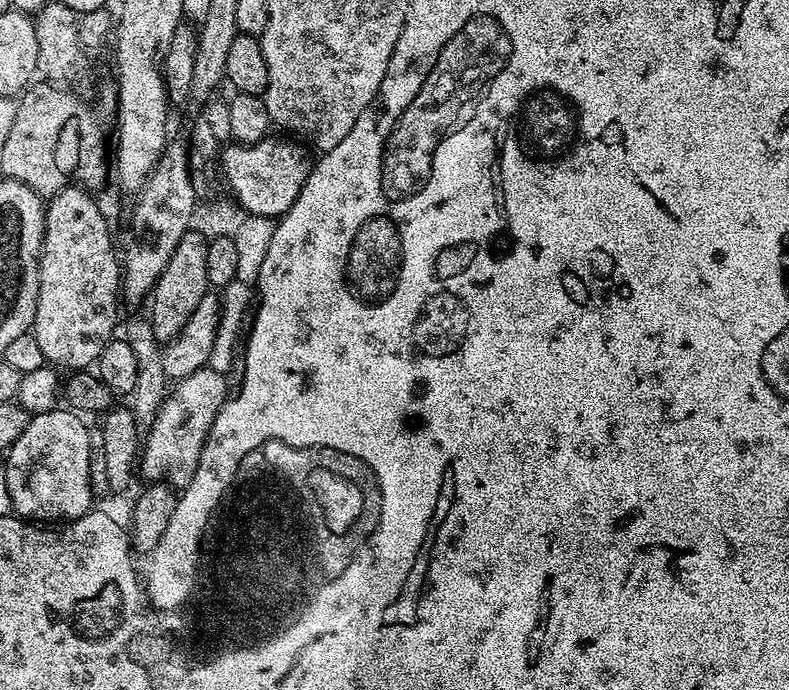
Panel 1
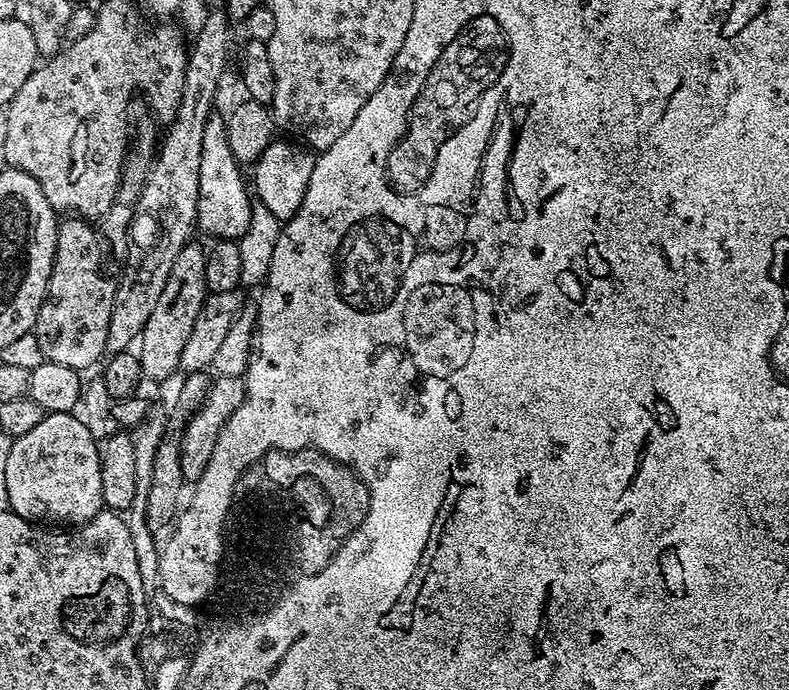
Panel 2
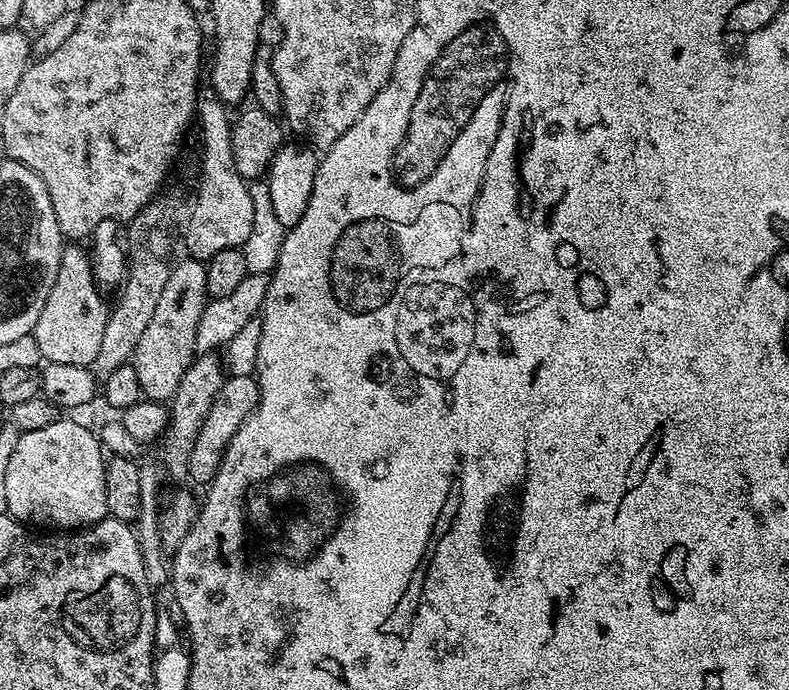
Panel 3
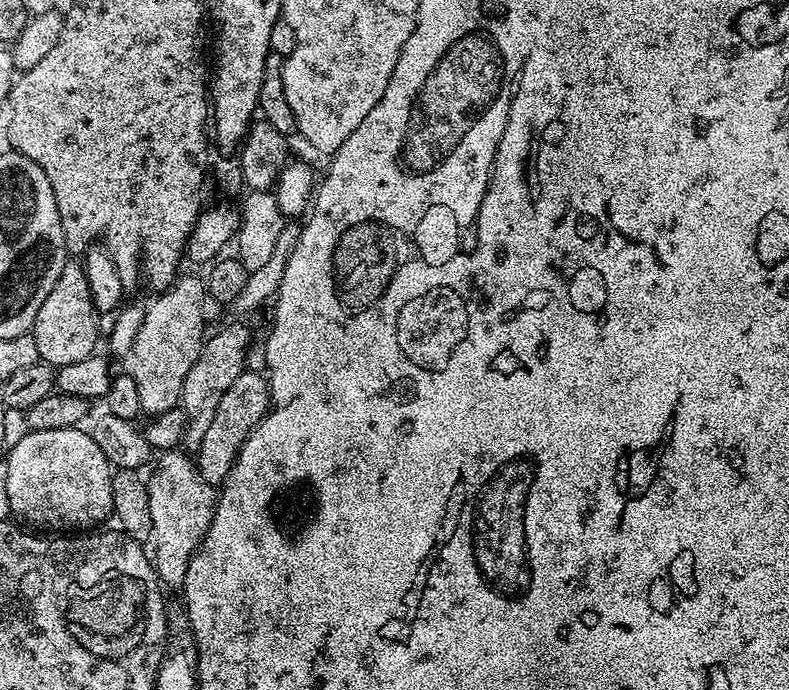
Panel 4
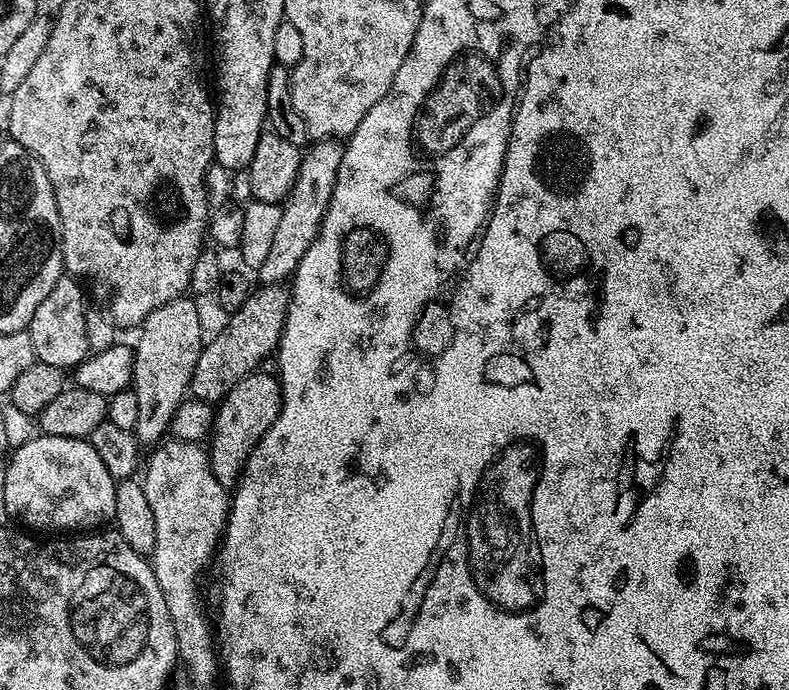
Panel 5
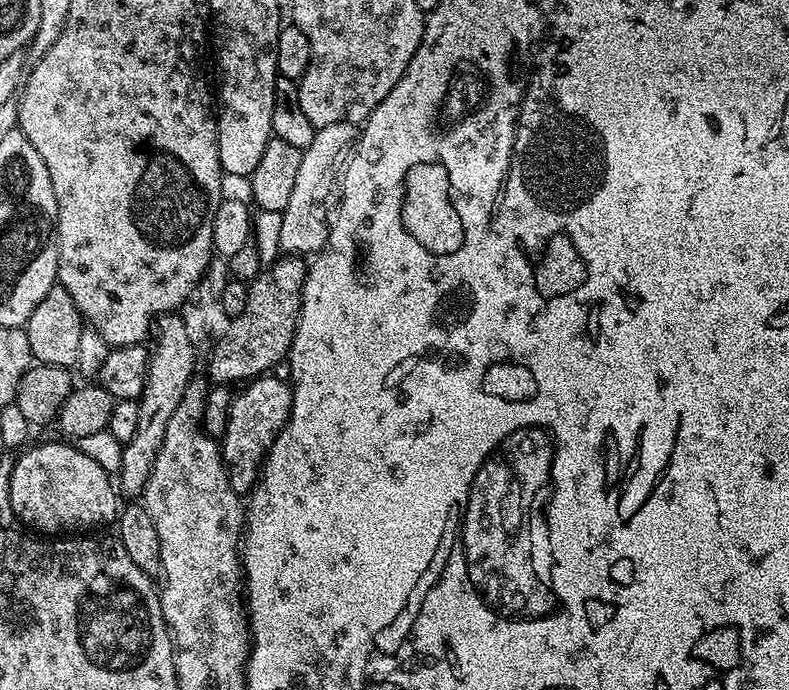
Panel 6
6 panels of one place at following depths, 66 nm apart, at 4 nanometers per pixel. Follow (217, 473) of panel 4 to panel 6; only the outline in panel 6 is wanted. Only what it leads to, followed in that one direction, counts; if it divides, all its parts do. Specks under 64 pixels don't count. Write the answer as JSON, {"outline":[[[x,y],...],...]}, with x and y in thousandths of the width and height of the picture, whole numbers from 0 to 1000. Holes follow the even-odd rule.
{"outline":[[[336,542],[313,552],[305,562],[309,564],[295,572],[294,587],[289,590],[286,623],[278,645],[292,704],[309,722],[330,694],[335,664],[340,659],[347,635],[360,622],[368,606],[370,558],[364,549],[354,551],[350,542]]]}

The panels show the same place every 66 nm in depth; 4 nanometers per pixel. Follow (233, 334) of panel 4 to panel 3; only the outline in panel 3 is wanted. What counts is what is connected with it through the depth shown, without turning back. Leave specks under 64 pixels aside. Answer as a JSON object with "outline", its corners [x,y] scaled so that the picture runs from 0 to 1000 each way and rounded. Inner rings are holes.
{"outline":[[[253,513],[243,523],[236,542],[231,542],[231,554],[226,554],[226,565],[221,565],[215,581],[215,604],[213,622],[202,639],[203,667],[208,671],[205,684],[218,696],[238,696],[238,671],[241,657],[246,652],[246,635],[251,635],[251,623],[256,623],[256,612],[261,612],[261,600],[286,549],[286,533],[280,517],[274,513]]]}

